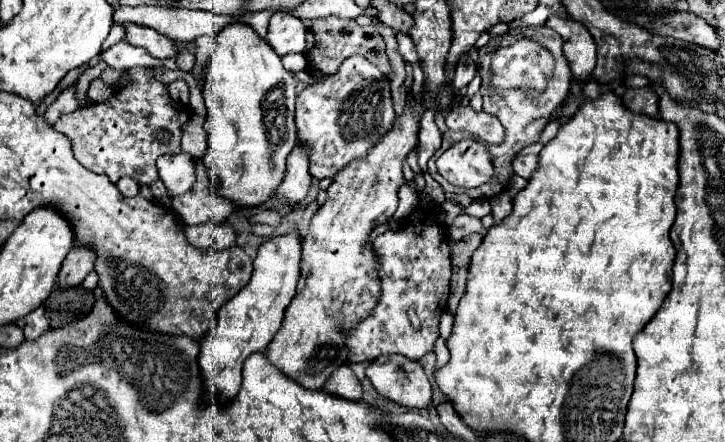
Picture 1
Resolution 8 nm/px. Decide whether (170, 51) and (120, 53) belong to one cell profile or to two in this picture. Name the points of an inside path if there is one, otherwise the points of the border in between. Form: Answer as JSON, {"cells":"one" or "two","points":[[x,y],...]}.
{"cells":"two","points":[[125,41],[127,41],[129,44],[146,48],[146,51],[149,51],[149,54],[153,56],[154,59],[161,60]]}

